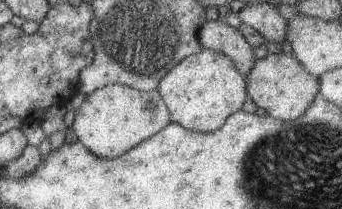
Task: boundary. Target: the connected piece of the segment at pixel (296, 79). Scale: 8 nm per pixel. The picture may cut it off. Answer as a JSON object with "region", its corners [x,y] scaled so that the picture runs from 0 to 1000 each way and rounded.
{"region":[[[825,249],[781,258],[766,282],[751,282],[711,373],[722,459],[740,498],[769,517],[789,560],[825,579],[874,565],[930,440],[930,383],[906,359],[863,273]]]}

